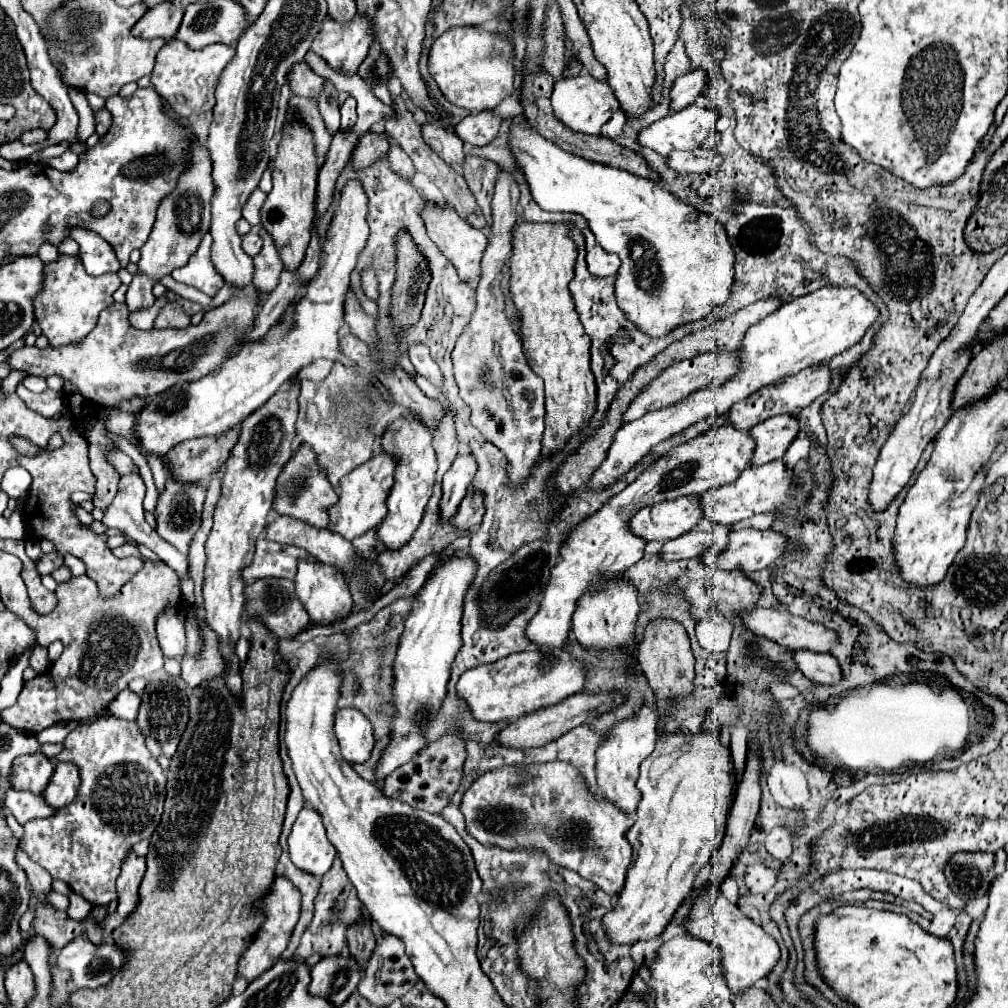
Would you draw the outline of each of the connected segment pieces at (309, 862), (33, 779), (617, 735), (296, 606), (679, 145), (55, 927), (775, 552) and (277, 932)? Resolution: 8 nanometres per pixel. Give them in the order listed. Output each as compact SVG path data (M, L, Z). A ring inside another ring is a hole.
M310 806L300 810L288 836L288 850L290 860L314 876L322 876L326 870L330 870L336 858L336 848L326 838L320 814L316 814L316 810Z
M42 752L32 756L20 756L14 760L14 772L10 778L12 788L42 794L54 774L54 764Z
M642 708L632 720L620 722L614 726L612 736L598 748L596 752L596 778L598 778L598 790L602 792L602 798L612 802L618 810L632 816L636 814L640 792L636 790L638 780L638 768L640 762L652 754L656 746L656 714L650 708Z
M262 578L246 586L246 612L260 618L278 638L294 638L296 634L310 628L310 618L294 594L294 582L282 578Z
M692 104L642 130L638 142L660 154L670 154L672 150L694 150L706 142L718 118L718 110Z
M34 896L30 902L30 908L36 910L32 928L36 932L44 934L44 938L48 938L48 942L52 946L56 946L56 950L62 950L62 946L66 946L68 942L72 942L72 938L76 938L84 932L82 922L72 920L66 912L60 912L50 906L42 906Z
M736 530L730 534L728 548L716 556L716 566L722 570L754 572L770 568L788 544L786 534L776 530Z
M276 876L272 888L270 888L270 894L262 900L260 904L264 908L264 914L266 914L266 920L264 924L260 926L260 930L254 934L254 940L252 944L248 946L248 950L240 956L240 962L238 962L238 978L244 978L248 982L256 980L260 974L264 974L266 970L270 970L272 964L276 964L276 960L280 958L280 954L286 950L288 946L288 940L292 936L292 930L300 918L300 892L284 878L284 876Z

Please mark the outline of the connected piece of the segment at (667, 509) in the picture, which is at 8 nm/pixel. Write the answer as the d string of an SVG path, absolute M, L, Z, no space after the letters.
M690 494L640 510L640 514L630 520L630 528L636 536L646 538L648 542L660 538L678 538L690 532L702 520L702 516L704 512L700 510L700 500Z

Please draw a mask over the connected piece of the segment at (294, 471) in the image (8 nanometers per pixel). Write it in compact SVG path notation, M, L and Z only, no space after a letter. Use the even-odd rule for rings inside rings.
M300 446L298 452L290 458L290 462L284 466L284 470L278 476L276 484L278 502L274 510L284 516L298 518L314 528L328 528L328 506L336 504L338 494L332 490L332 484L326 478L326 472L316 462L316 454L308 446Z

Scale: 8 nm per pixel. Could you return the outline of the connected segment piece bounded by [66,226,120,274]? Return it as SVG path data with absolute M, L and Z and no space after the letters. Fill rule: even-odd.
M66 228L66 234L80 244L80 258L88 274L104 274L104 272L118 272L120 262L114 250L104 242L100 236L92 234L92 230L76 230Z

